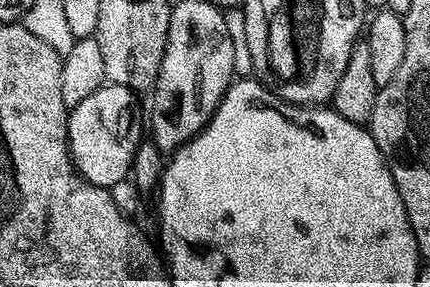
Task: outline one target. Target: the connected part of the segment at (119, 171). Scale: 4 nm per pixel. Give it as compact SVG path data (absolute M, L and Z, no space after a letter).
M107 83L69 110L70 156L85 181L109 187L127 180L136 151L144 140L144 109L142 113L138 97L139 94L126 85Z

